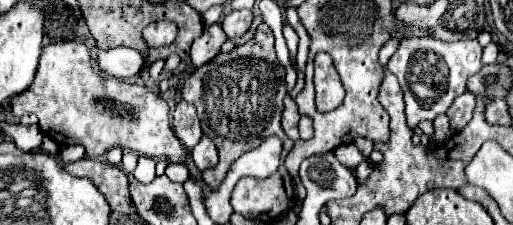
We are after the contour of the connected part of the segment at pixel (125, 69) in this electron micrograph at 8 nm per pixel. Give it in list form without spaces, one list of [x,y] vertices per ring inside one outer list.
[[[111,48],[99,52],[99,68],[113,78],[133,78],[143,68],[143,54],[133,48]]]

